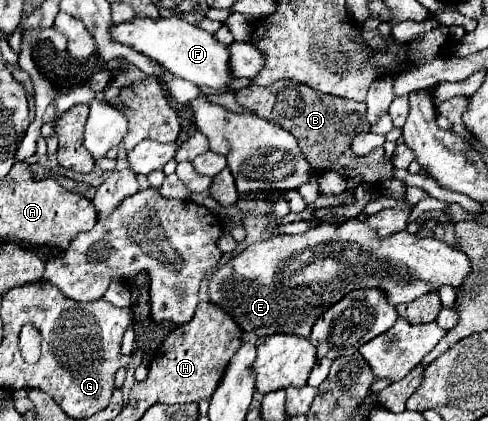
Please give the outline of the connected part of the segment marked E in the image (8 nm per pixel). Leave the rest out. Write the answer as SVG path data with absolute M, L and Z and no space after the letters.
M350 218L342 224L320 222L300 236L272 236L248 246L214 272L208 296L234 316L244 332L256 332L262 338L272 334L308 336L326 308L352 290L378 288L392 306L398 306L444 284L462 288L470 270L470 258L438 238L420 238L406 230L380 238L374 228Z

